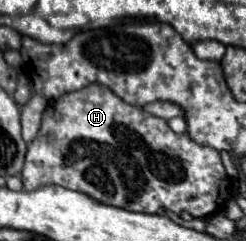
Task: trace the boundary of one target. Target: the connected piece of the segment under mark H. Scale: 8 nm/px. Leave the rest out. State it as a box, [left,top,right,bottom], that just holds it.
[21,83,229,217]

